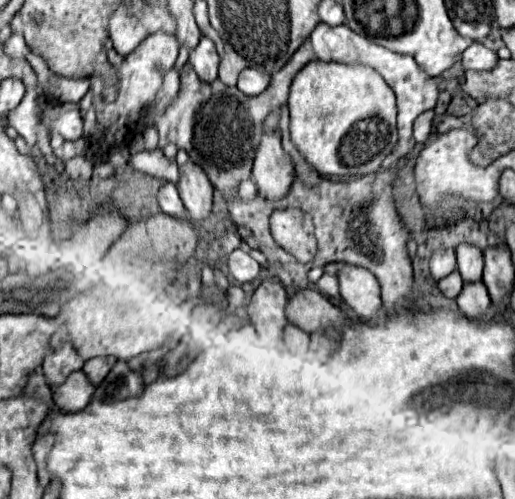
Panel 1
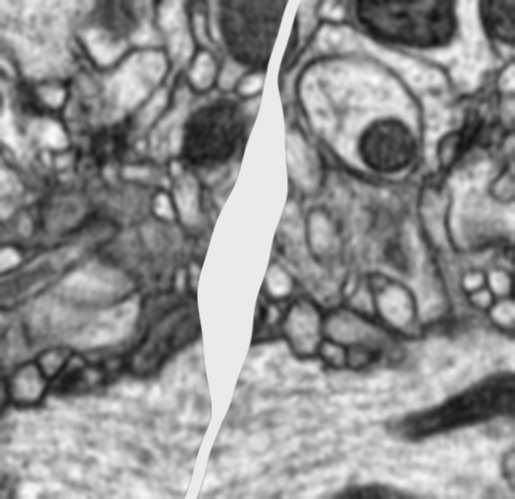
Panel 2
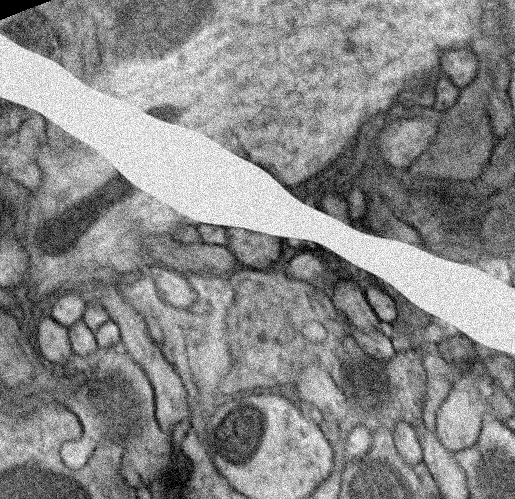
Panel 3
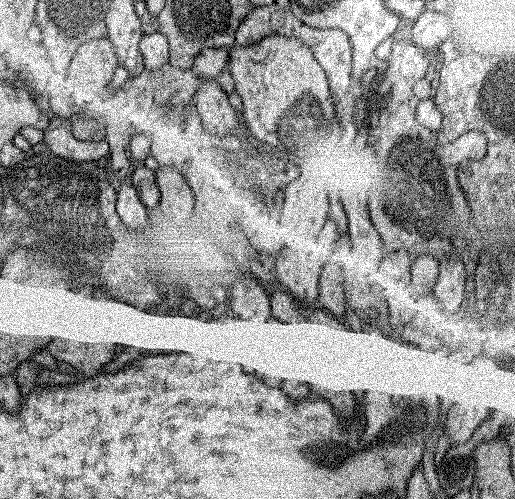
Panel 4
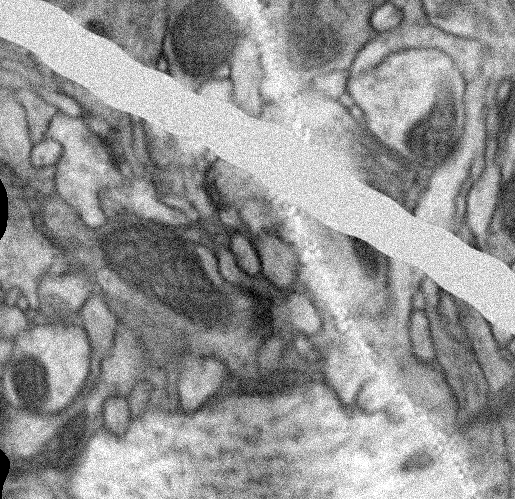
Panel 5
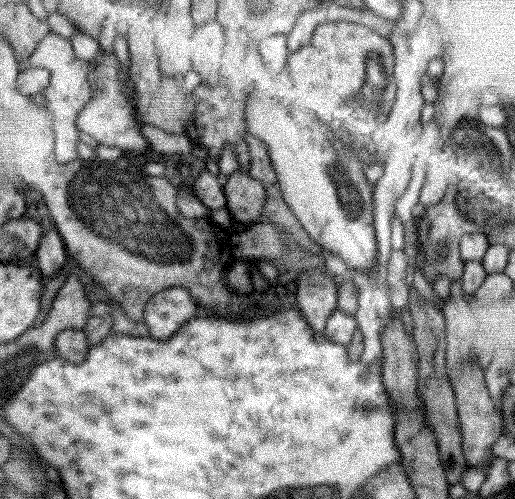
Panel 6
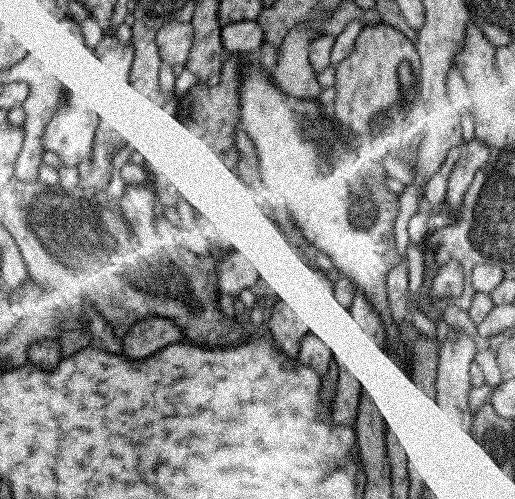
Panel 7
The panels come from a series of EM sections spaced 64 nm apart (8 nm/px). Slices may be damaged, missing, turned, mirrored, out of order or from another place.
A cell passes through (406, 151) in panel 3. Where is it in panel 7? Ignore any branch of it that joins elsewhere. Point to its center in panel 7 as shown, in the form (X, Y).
(144, 339)

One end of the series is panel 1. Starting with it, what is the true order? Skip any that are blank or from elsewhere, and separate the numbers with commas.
1, 2, 3, 4, 5, 6, 7

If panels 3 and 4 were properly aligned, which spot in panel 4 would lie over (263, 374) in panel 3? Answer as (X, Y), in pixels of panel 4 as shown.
(262, 163)

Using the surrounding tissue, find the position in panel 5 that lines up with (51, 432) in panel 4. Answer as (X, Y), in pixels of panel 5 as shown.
(148, 463)

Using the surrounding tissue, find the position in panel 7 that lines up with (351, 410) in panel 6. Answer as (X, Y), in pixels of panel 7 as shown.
(333, 450)

